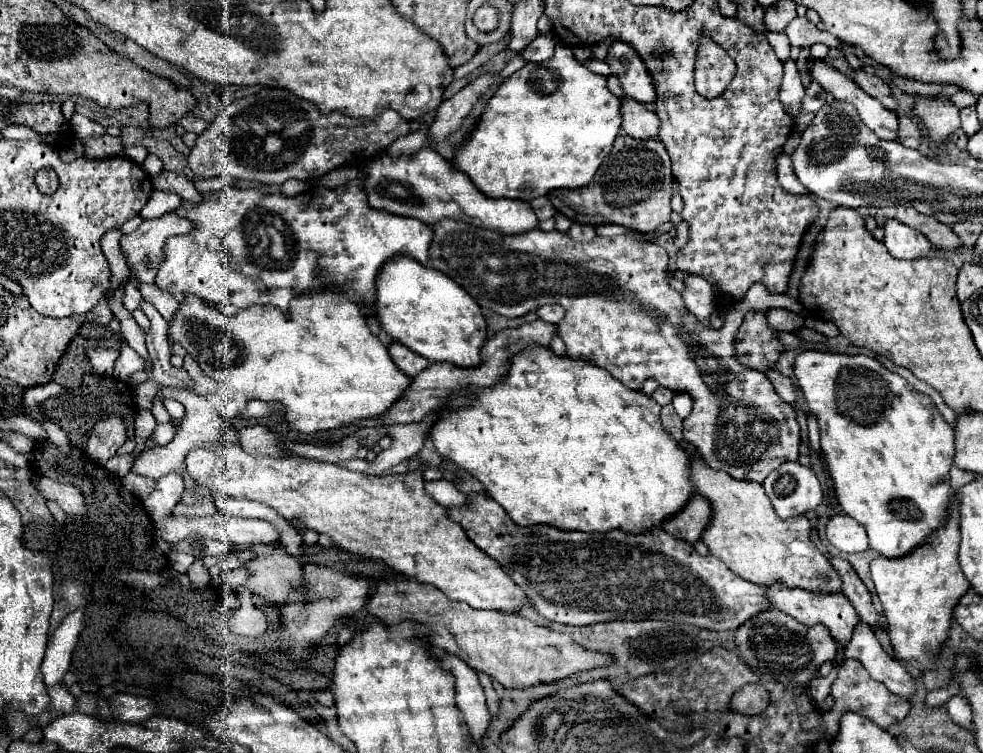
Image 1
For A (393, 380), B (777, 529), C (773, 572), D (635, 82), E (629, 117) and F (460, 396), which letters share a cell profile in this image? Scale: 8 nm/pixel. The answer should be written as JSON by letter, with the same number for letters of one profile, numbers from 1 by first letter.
{"A":1,"B":2,"C":2,"D":3,"E":4,"F":5}

